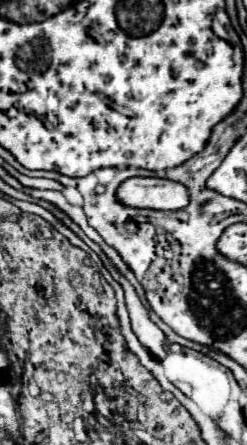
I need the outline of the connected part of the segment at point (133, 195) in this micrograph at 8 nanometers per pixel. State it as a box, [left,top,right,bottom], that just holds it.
[116,177,188,209]

